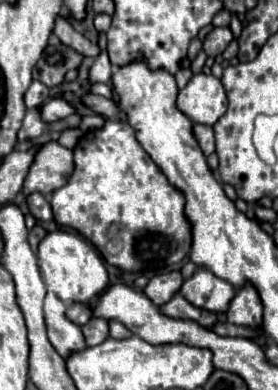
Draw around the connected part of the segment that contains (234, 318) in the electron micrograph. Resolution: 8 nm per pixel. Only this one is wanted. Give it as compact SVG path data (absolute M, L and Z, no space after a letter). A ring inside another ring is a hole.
M244 285L242 289L236 289L236 297L230 301L230 307L226 311L228 323L260 329L262 327L262 301L252 285Z

